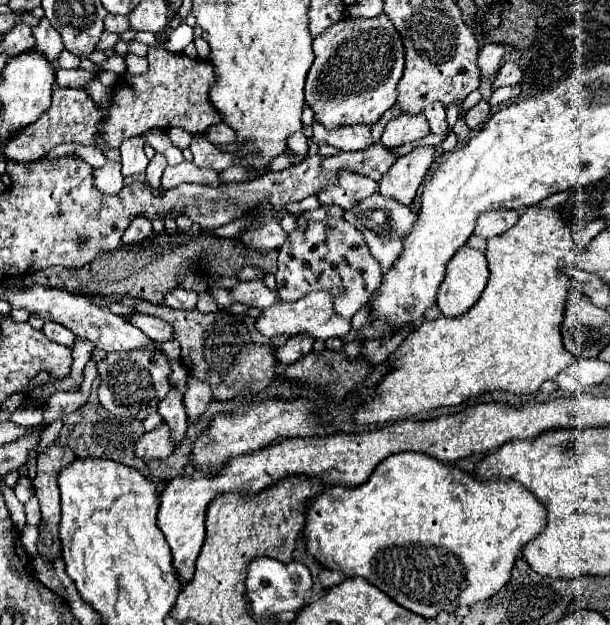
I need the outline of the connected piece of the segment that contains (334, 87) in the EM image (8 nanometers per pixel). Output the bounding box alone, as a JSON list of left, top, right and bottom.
[306,16,404,130]

